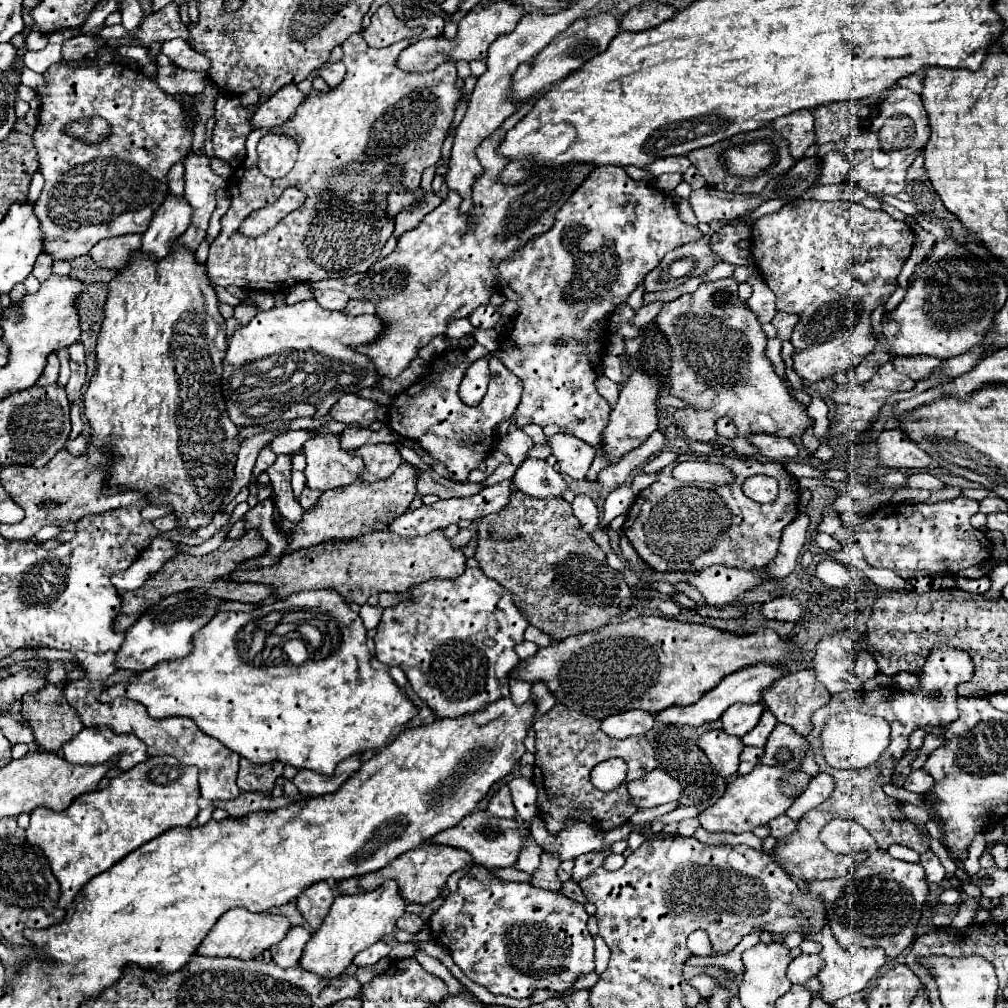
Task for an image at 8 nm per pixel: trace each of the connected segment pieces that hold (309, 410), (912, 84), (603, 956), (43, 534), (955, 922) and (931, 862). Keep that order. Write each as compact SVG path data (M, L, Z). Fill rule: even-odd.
M294 405L290 407L282 419L296 419L296 417L312 417L316 413L316 407L314 405Z
M912 74L904 77L904 79L900 79L896 85L900 85L900 87L908 87L914 93L920 95L922 92L923 76L920 74Z
M596 935L594 937L594 943L596 943L596 973L600 975L604 969L606 969L606 963L608 963L608 957L610 957L610 949L606 947L606 943Z
M44 526L35 535L40 543L46 542L62 533L64 530L61 527Z
M966 897L966 899L960 903L958 915L952 919L952 925L950 925L950 927L954 927L954 929L964 929L964 927L968 927L968 925L974 921L974 911L976 911L976 907L978 907L978 901L980 901L980 899Z
M926 851L920 855L920 865L926 869L928 883L940 883L946 877L946 871L944 871L940 859L932 851Z

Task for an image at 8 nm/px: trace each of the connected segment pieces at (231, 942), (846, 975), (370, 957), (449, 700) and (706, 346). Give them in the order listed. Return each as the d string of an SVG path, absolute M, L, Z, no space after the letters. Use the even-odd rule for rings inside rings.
M234 907L218 919L218 923L212 927L212 931L206 935L206 939L200 943L198 953L210 955L210 957L252 959L252 957L258 957L262 951L270 949L272 945L280 943L290 927L292 925L284 915L268 913L268 911L266 913L252 913L244 907Z
M826 925L820 933L812 933L812 935L808 935L812 941L818 941L820 945L822 945L822 959L824 959L824 967L820 969L820 973L818 973L818 979L822 981L822 985L824 985L824 989L822 989L822 999L826 1001L826 1003L832 1003L832 1001L836 1001L836 999L842 999L842 997L846 997L846 995L852 995L852 993L860 993L860 991L864 991L870 983L868 981L872 981L874 977L876 977L876 973L878 973L878 969L886 963L886 955L884 955L884 951L880 951L880 949L854 949L854 951L848 951L848 949L844 949L844 947L840 947L840 943L836 943L836 939L834 939L834 935L832 935L832 931L830 931L830 927Z
M376 941L372 947L360 951L356 957L354 957L354 965L374 965L378 963L382 957L388 957L390 953L390 945L386 945L384 941Z
M466 569L460 577L456 579L430 579L428 583L420 583L420 587L412 587L412 591L406 591L408 595L408 601L400 601L398 605L394 607L388 607L382 615L382 621L378 625L378 631L376 631L376 637L374 637L374 643L376 643L376 651L378 651L378 661L384 663L384 665L390 665L390 667L400 667L412 689L420 695L420 699L424 699L428 703L430 709L434 709L434 713L438 717L458 717L458 715L466 715L466 713L474 713L474 711L480 711L486 703L490 701L496 701L496 699L502 699L502 697L508 697L510 691L508 691L508 681L510 681L510 673L514 671L514 667L518 665L518 655L514 653L514 645L524 641L524 631L526 627L530 625L522 611L518 611L510 591L506 591L506 587L502 587L500 583L496 583L494 579L486 577L480 569Z
M732 277L702 283L694 293L664 303L656 323L672 347L670 395L688 405L676 409L674 423L688 439L718 441L732 445L742 457L758 457L760 453L748 443L748 435L768 433L800 439L814 427L806 407L790 393L786 381L776 375L772 361L766 357L768 337L758 317L738 299L738 283ZM722 415L734 419L738 427L736 439L724 439L716 433L714 421Z

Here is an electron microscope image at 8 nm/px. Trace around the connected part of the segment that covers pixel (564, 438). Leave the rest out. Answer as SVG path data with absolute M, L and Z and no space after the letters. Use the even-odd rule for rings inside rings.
M556 433L548 437L548 441L550 441L554 457L558 459L560 471L570 475L572 479L584 479L592 465L594 449L566 433Z

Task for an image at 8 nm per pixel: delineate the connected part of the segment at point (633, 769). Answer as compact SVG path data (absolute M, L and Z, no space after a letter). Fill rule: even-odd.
M560 703L536 719L534 731L536 731L536 763L532 781L538 787L538 807L548 823L548 831L558 833L560 823L568 817L582 819L604 833L630 821L630 817L636 813L636 807L626 785L628 781L640 779L648 771L656 769L654 749L646 741L646 737L612 739L604 735L604 731L600 731L598 719L588 719L588 715L568 711L568 707ZM610 757L622 757L628 765L628 775L622 785L624 789L604 793L592 787L590 769Z

